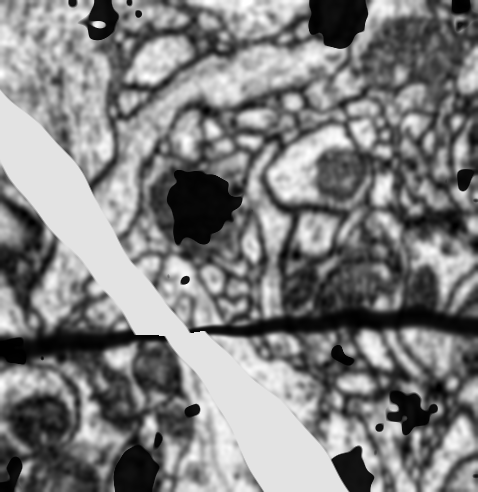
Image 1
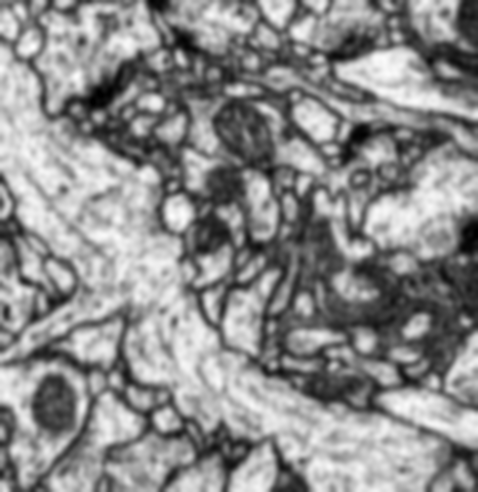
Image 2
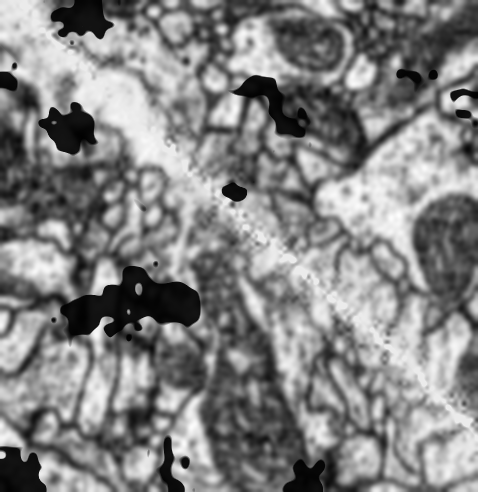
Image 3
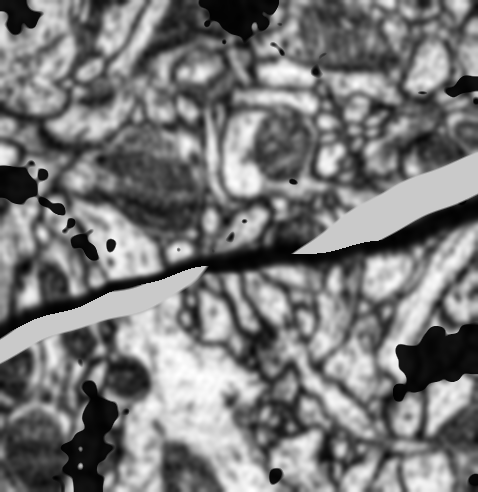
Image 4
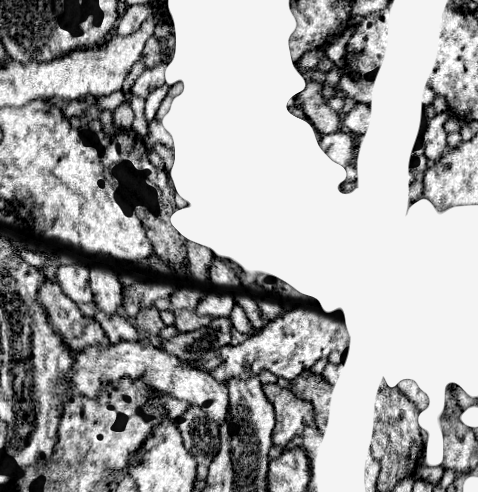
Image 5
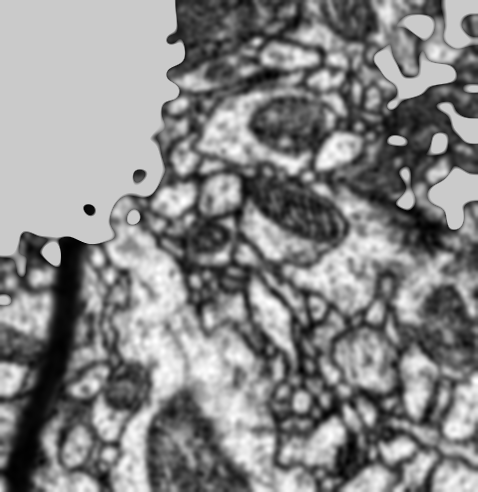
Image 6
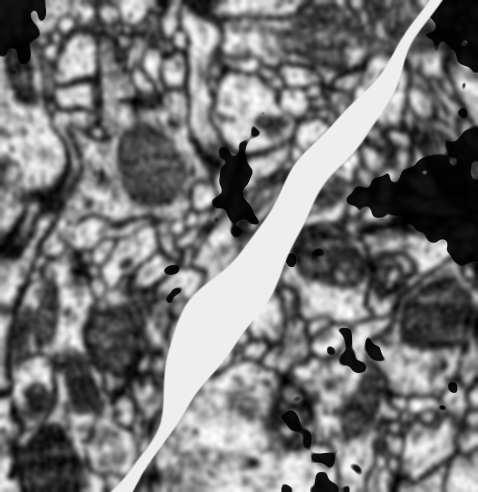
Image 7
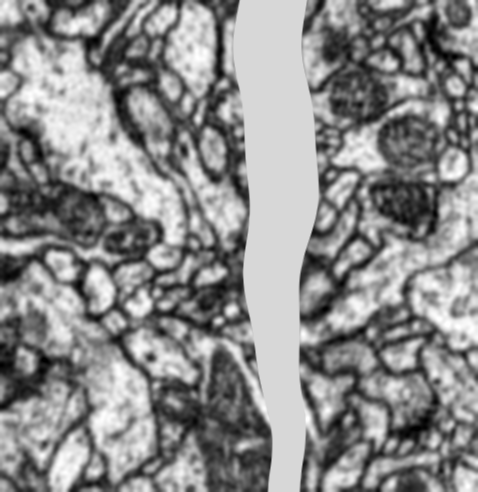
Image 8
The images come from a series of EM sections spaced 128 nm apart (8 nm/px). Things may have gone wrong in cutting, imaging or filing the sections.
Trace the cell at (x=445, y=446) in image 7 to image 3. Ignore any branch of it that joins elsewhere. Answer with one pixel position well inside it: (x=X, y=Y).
(x=364, y=459)

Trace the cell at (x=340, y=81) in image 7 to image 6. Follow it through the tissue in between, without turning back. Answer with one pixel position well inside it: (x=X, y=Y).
(x=373, y=97)

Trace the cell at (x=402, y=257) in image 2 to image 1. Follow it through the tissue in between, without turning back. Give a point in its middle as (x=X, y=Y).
(x=105, y=312)

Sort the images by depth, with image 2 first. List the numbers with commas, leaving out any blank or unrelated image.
2, 5, 8, 3, 6, 4, 1, 7

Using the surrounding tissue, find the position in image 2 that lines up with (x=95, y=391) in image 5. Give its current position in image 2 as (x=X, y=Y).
(x=419, y=421)

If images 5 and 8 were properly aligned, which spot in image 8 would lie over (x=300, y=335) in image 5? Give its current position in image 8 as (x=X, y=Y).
(x=349, y=307)

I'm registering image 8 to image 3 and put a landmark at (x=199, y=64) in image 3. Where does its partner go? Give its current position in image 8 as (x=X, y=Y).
(x=236, y=169)

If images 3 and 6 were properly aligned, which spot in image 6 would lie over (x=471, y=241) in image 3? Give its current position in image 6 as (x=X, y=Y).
(x=463, y=317)

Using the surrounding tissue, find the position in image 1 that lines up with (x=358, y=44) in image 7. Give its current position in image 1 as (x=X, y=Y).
(x=438, y=74)

